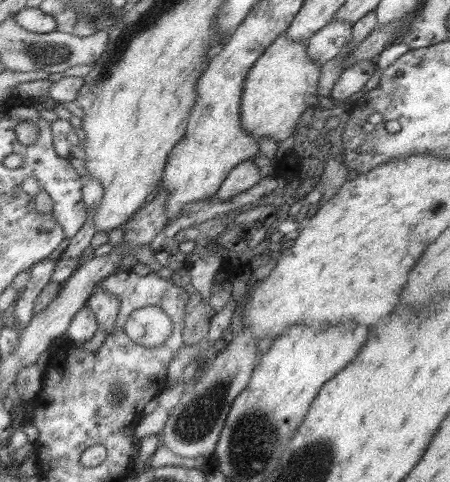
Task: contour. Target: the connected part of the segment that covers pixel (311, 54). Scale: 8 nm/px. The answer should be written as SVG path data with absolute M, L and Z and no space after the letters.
M339 20L322 26L321 30L317 30L306 40L307 58L317 66L335 58L351 41L351 27L353 24Z

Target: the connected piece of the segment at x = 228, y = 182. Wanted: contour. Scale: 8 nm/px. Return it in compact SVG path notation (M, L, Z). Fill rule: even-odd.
M251 159L245 160L240 164L237 164L223 180L223 183L219 186L216 192L216 198L221 202L227 202L235 194L243 192L257 184L260 180L257 166Z

